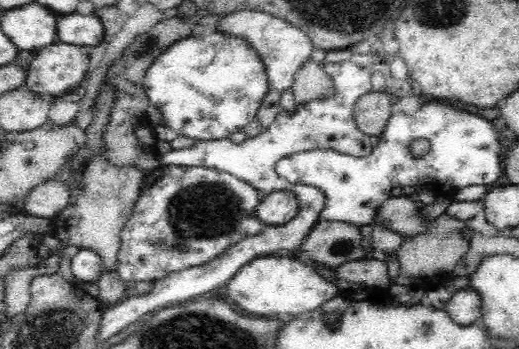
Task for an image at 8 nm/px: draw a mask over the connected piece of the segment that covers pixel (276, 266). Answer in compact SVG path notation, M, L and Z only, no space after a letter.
M292 254L283 256L258 256L244 265L228 281L229 301L240 305L250 315L311 315L320 305L334 299L341 292Z

